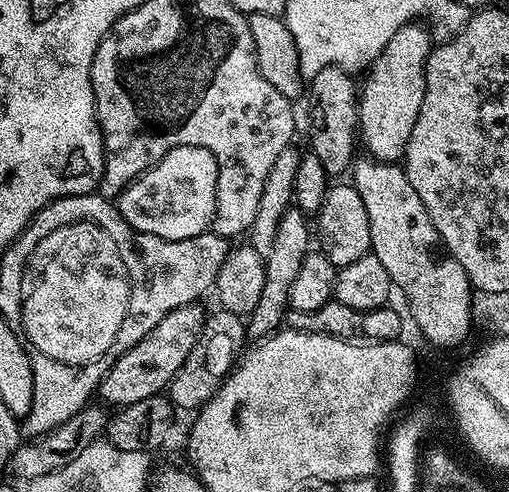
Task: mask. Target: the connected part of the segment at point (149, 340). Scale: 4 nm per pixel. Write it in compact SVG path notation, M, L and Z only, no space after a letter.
M190 303L181 305L181 309L173 309L173 313L165 313L165 317L161 317L161 321L157 321L153 329L149 329L144 339L137 341L133 349L115 360L111 370L99 382L98 398L103 398L104 404L116 403L114 406L120 409L166 392L177 369L185 365L185 357L193 353L193 345L197 345L201 337L205 318L205 311L201 308L199 303Z

